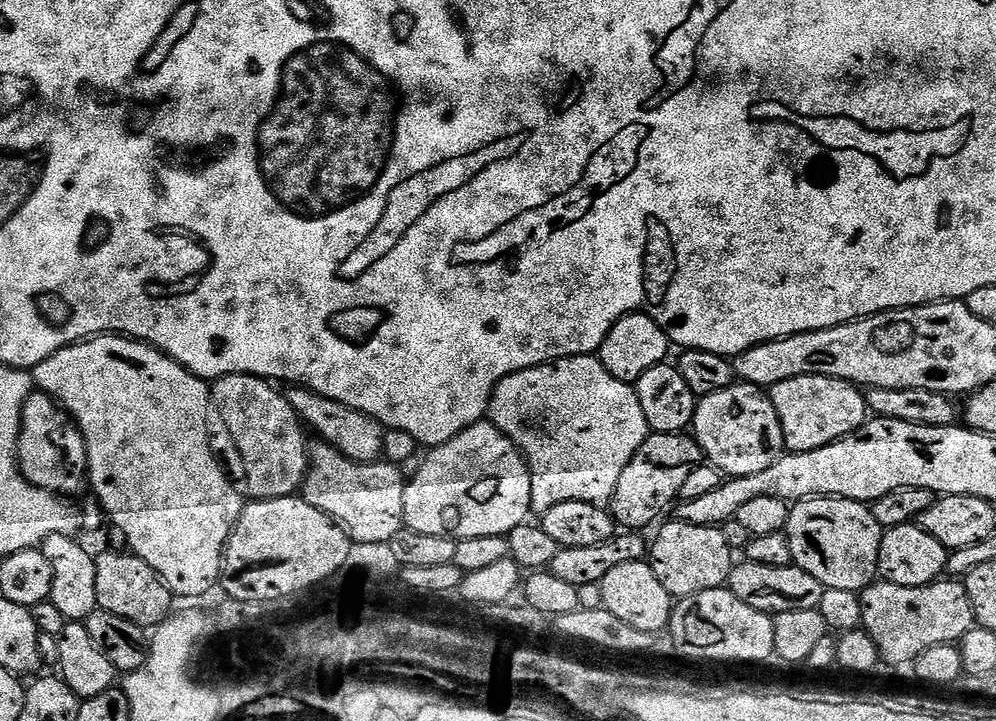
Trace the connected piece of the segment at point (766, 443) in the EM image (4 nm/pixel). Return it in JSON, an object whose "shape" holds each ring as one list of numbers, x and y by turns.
{"shape":[[733,382,726,390,718,390,718,394,699,397,690,432,703,450,707,463,728,478,762,474,762,470,774,466,774,462,778,462,786,452,782,422,778,422,771,395,765,389,756,388,747,382]]}

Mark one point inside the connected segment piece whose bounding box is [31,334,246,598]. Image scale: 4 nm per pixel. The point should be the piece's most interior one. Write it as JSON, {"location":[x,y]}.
{"location":[144,418]}

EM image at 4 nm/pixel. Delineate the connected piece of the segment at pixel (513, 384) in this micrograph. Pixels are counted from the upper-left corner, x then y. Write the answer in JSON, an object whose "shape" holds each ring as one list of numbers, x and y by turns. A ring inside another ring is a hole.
{"shape":[[596,354,567,356,565,360,539,364,533,368,522,370,518,374,510,374,506,378,502,378,502,382,496,384,492,395,490,422,495,428,502,430,502,434,506,434,506,438,512,440,513,444,519,448,524,461,528,463,528,472,532,476,532,512,536,514,543,514,546,510,550,510,550,506,558,506,558,502,590,502,601,506,607,505,618,486,618,478,622,478,622,470,626,470,630,458,634,458,634,454,642,446,642,442,646,442,646,438,650,434,646,414,642,414,642,406,638,403,635,387,614,378,614,374,610,374,610,370,606,370,606,366,602,366,599,355]]}

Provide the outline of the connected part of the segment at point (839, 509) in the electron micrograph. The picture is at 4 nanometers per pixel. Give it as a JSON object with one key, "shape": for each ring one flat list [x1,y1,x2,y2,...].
{"shape":[[817,498,791,505,786,529,792,562,814,574,825,588,863,593,878,576,878,554,885,534,871,507,859,500]]}

